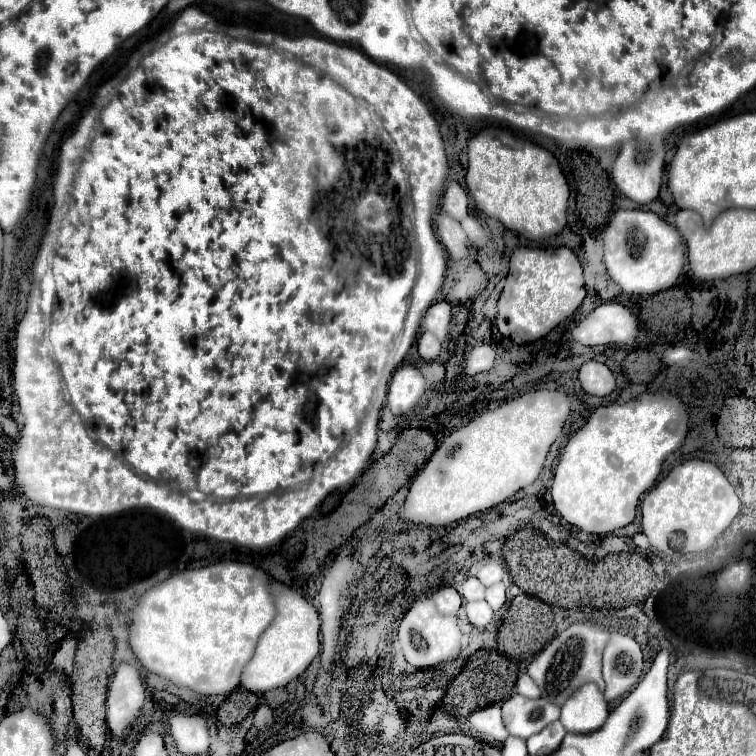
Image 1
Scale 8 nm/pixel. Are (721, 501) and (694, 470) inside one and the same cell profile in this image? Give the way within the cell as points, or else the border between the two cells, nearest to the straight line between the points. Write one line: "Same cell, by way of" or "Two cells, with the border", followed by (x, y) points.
Same cell, by way of (701, 491)

